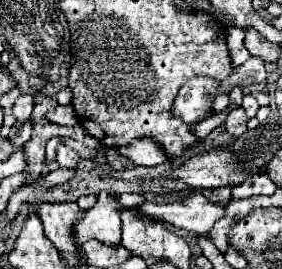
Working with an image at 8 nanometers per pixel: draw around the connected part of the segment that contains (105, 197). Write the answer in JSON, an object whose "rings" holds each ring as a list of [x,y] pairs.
{"rings":[[[102,192],[96,206],[90,208],[80,222],[76,222],[76,242],[82,244],[96,238],[104,244],[118,246],[122,234],[120,210],[124,210],[124,206],[110,192]]]}

